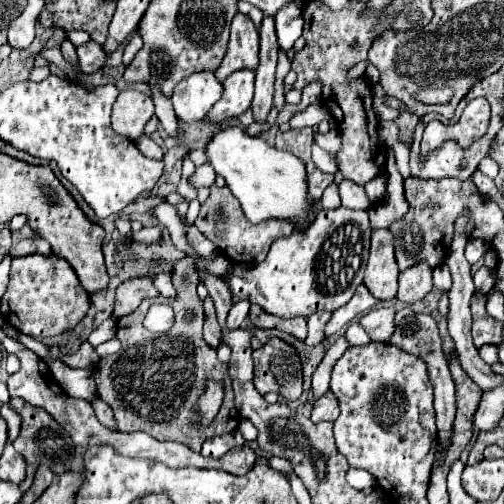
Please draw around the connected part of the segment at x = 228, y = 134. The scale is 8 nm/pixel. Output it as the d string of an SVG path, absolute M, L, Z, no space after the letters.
M238 126L218 130L206 144L206 158L218 176L226 180L226 186L240 200L242 210L250 222L262 222L268 218L282 218L296 222L302 228L308 222L314 206L308 198L304 162L290 152L280 152L260 136L248 136Z

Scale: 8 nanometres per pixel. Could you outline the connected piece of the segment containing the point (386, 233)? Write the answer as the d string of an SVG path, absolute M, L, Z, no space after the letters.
M380 228L372 232L370 258L364 272L364 284L372 296L380 300L390 300L396 296L398 288L398 264L394 258L394 244L390 228Z

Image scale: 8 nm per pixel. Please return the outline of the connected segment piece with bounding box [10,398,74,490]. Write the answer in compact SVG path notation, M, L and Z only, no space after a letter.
M10 398L10 408L14 408L22 418L20 434L12 442L16 452L22 454L22 458L26 460L26 478L18 486L28 490L28 486L32 484L32 476L34 476L38 464L50 466L54 474L66 472L70 468L72 456L74 456L74 444L72 444L72 438L68 436L68 432L64 432L64 428L60 428L60 424L56 424L56 420L52 420L52 416L48 416L48 412L44 412L44 408L36 408L36 406L28 404L26 400Z

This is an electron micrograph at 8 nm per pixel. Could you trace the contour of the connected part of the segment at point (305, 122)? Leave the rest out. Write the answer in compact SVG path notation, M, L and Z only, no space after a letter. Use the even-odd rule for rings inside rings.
M310 104L306 110L302 112L296 112L292 118L290 118L290 126L292 128L304 128L304 126L316 126L320 124L322 120L330 120L332 114L328 112L328 108L324 108L324 104Z

